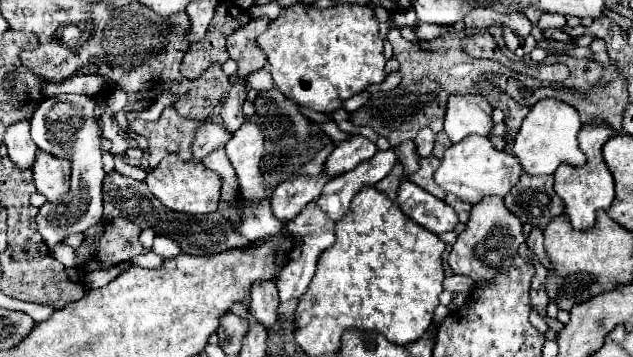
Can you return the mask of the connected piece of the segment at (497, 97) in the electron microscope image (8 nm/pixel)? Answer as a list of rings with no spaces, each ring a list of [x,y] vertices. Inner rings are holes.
[[[390,28],[388,32],[388,42],[394,48],[396,60],[400,62],[400,72],[402,72],[402,80],[400,84],[386,92],[378,92],[372,94],[370,100],[358,108],[356,112],[352,112],[348,116],[348,120],[354,126],[368,126],[372,128],[378,136],[384,136],[392,146],[398,146],[406,140],[414,140],[418,130],[424,126],[430,126],[436,134],[444,130],[444,108],[448,102],[448,94],[480,94],[484,96],[490,106],[494,108],[502,108],[506,114],[506,126],[510,130],[510,140],[516,136],[522,120],[528,114],[528,106],[522,106],[518,102],[514,102],[506,92],[502,92],[498,86],[494,86],[492,82],[488,82],[484,78],[486,72],[498,72],[498,74],[512,74],[516,76],[512,70],[508,70],[506,66],[492,62],[492,60],[478,60],[478,58],[470,58],[462,48],[460,48],[460,40],[468,34],[470,30],[462,30],[462,32],[450,32],[444,34],[432,42],[422,42],[422,44],[410,44],[400,36],[400,30]]]

